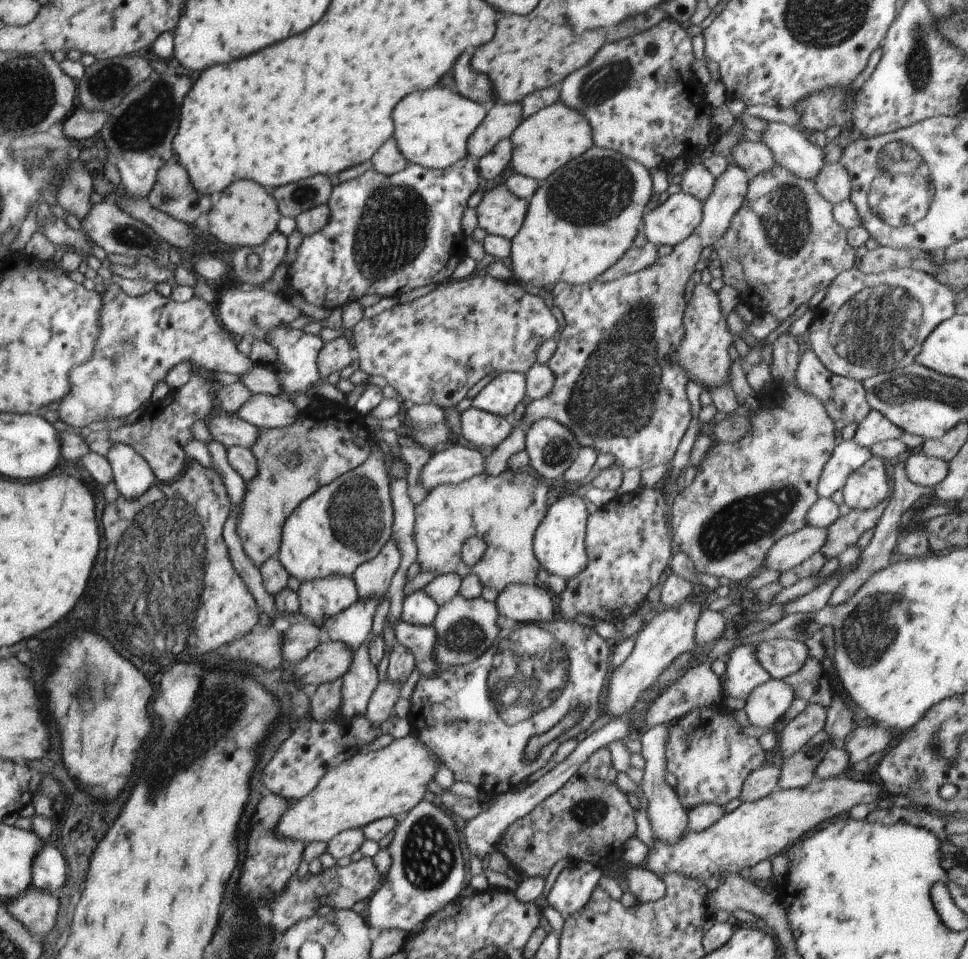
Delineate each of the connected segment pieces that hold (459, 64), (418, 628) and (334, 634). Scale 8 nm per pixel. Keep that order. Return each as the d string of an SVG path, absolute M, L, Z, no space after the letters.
M470 52L460 55L452 68L456 92L470 100L482 103L484 106L492 106L496 103L494 96L494 83L484 79L480 72L473 70L470 62Z
M400 618L394 624L393 629L397 642L414 654L416 667L421 676L433 678L440 668L440 664L434 656L434 644L439 634L438 630L432 625L424 626L404 622L404 618Z
M368 598L364 602L356 600L344 612L325 619L319 628L324 628L332 641L344 642L355 651L370 636L374 612L382 599Z

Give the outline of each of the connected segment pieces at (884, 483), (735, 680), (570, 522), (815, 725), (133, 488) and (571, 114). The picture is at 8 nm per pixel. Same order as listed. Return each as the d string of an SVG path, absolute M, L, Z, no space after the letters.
M871 456L854 470L842 488L844 503L851 509L868 510L878 506L890 490L886 467L880 457Z
M740 644L725 659L726 671L721 683L724 700L726 697L746 700L754 688L771 679L756 656L758 644Z
M578 495L564 496L548 507L544 520L534 532L533 549L538 562L549 574L565 580L578 576L588 564L586 552L586 499Z
M810 704L796 718L787 721L779 728L778 748L786 758L796 755L800 748L825 728L827 709L822 704Z
M116 443L107 454L112 466L114 484L126 500L136 500L158 482L145 457L131 445Z
M559 100L525 118L509 139L514 150L508 171L518 172L538 182L546 180L557 168L562 168L564 164L582 156L594 145L592 128L586 116L568 108Z

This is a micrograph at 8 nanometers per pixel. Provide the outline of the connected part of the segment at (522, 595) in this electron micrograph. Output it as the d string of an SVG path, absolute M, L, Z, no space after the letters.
M508 584L495 600L500 615L517 623L554 620L554 602L546 589L535 584Z

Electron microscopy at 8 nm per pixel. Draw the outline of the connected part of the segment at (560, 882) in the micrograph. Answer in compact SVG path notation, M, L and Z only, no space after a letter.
M584 862L563 869L546 896L549 906L566 916L578 912L588 904L602 875L601 867Z

